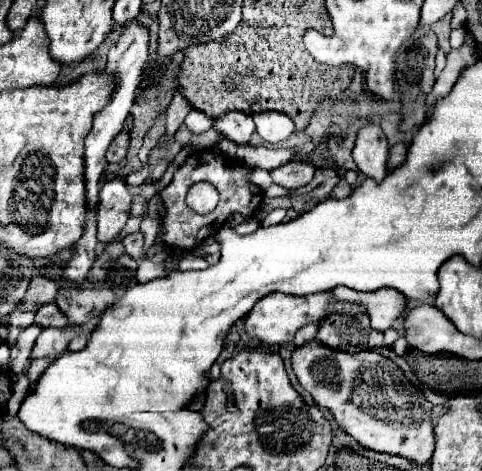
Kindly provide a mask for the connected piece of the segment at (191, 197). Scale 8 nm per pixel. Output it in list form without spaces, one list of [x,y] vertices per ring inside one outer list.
[[[199,182],[192,185],[186,196],[187,205],[198,214],[211,212],[217,206],[219,194],[208,182]]]

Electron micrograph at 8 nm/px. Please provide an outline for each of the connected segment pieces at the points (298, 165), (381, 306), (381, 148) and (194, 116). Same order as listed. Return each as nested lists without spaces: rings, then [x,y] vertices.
[[[289,162],[277,170],[271,170],[271,178],[285,188],[301,188],[313,180],[315,168],[307,162]]]
[[[338,286],[331,293],[336,300],[357,301],[363,302],[363,304],[367,302],[369,318],[371,318],[371,328],[379,330],[379,332],[389,330],[391,324],[395,324],[401,318],[403,308],[407,304],[403,294],[399,294],[393,288],[391,290],[389,288],[387,290],[381,288],[377,292],[363,294],[363,292],[357,292],[345,286]]]
[[[377,124],[359,128],[353,148],[353,162],[365,176],[373,176],[379,180],[387,174],[387,152],[387,138]]]
[[[191,110],[191,112],[189,112],[189,116],[185,118],[185,124],[187,124],[187,128],[189,128],[189,130],[193,130],[195,134],[199,134],[199,132],[203,132],[203,130],[211,128],[213,120],[211,120],[209,116],[205,116],[203,112]]]

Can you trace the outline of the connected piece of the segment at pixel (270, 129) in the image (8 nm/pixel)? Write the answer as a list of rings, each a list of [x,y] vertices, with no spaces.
[[[261,112],[261,114],[255,114],[253,120],[259,136],[271,144],[277,144],[289,138],[289,134],[293,132],[293,122],[289,120],[289,116],[281,112]]]

